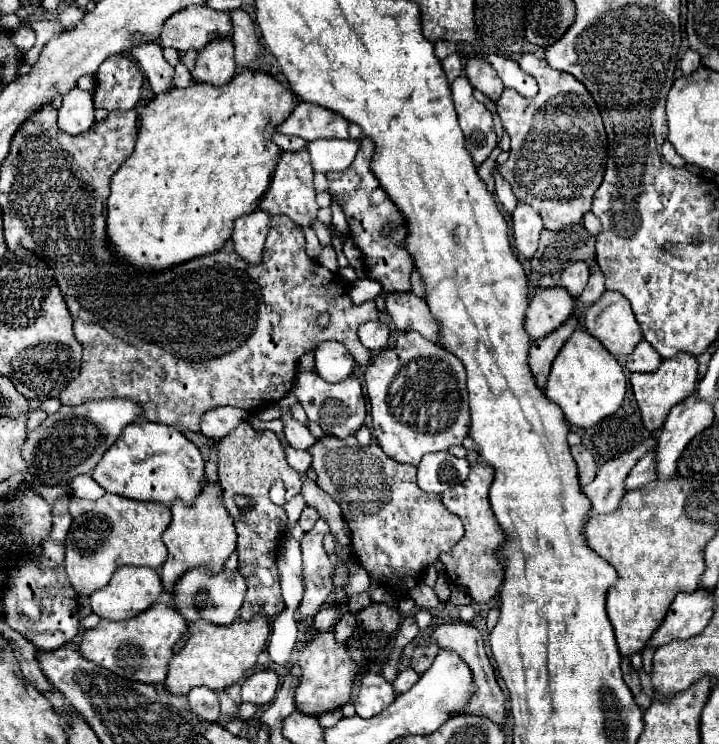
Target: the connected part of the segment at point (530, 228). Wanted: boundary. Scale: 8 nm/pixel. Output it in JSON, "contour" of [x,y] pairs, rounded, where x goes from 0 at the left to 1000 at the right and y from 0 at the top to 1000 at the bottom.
{"contour":[[[722,274],[713,285],[713,320],[716,336],[725,347],[736,349],[747,339],[750,312],[755,309],[752,290],[733,274]]]}

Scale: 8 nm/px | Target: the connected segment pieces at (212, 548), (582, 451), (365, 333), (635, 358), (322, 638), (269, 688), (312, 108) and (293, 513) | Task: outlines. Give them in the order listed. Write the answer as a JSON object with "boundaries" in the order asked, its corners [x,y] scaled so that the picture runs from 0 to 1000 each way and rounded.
{"boundaries":[[[[285,651],[280,667],[274,667],[268,680],[257,680],[246,672],[238,688],[241,688],[241,699],[227,718],[227,728],[235,739],[235,747],[224,763],[224,782],[229,788],[229,796],[235,798],[241,798],[241,785],[246,785],[249,774],[255,774],[255,769],[266,763],[288,763],[293,772],[310,766],[310,758],[327,739],[327,728],[330,728],[327,707],[310,680],[305,651]]],[[[794,599],[794,610],[803,621],[803,632],[805,632],[805,651],[814,653],[819,651],[825,642],[828,642],[828,634],[830,634],[830,626],[828,626],[828,618],[822,613],[822,608],[814,602],[814,599]]],[[[508,433],[499,438],[499,457],[508,468],[516,473],[527,473],[538,465],[541,457],[541,441],[535,433]]],[[[892,460],[880,476],[872,478],[872,497],[875,500],[911,500],[919,489],[919,478],[903,460]]],[[[463,849],[441,852],[441,858],[421,876],[416,876],[413,892],[419,895],[421,909],[419,909],[419,919],[410,927],[410,949],[421,960],[433,960],[433,962],[444,962],[446,957],[480,949],[488,938],[491,917],[502,906],[502,898],[485,882],[483,866],[471,866]]],[[[366,901],[366,903],[355,903],[352,909],[346,909],[338,917],[338,944],[355,944],[357,949],[374,946],[382,938],[382,927],[388,922],[388,909],[380,901]]],[[[416,137],[402,159],[385,169],[385,177],[399,183],[416,183],[424,191],[435,191],[444,185],[483,185],[483,172],[485,164],[474,153],[441,140]]],[[[414,664],[402,672],[402,677],[396,677],[394,683],[396,683],[396,688],[399,688],[399,715],[413,704],[413,699],[416,699],[419,694],[419,685],[421,685],[421,680],[424,680],[424,672],[421,672],[421,667]]]]}

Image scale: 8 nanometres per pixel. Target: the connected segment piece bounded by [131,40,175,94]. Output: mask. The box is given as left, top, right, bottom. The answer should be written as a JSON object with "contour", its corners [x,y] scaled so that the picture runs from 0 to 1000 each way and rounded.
{"contour":[[[221,56],[193,59],[182,67],[182,78],[196,89],[196,94],[204,99],[204,108],[216,126],[235,124],[243,118],[241,113],[241,89],[227,78],[227,67],[221,65]]]}

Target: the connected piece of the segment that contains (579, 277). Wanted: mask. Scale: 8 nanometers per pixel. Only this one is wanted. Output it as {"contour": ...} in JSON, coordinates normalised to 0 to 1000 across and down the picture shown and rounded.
{"contour":[[[800,352],[791,355],[783,368],[780,368],[780,384],[797,398],[805,401],[811,387],[816,384],[816,374],[819,374],[819,358],[814,352]]]}

